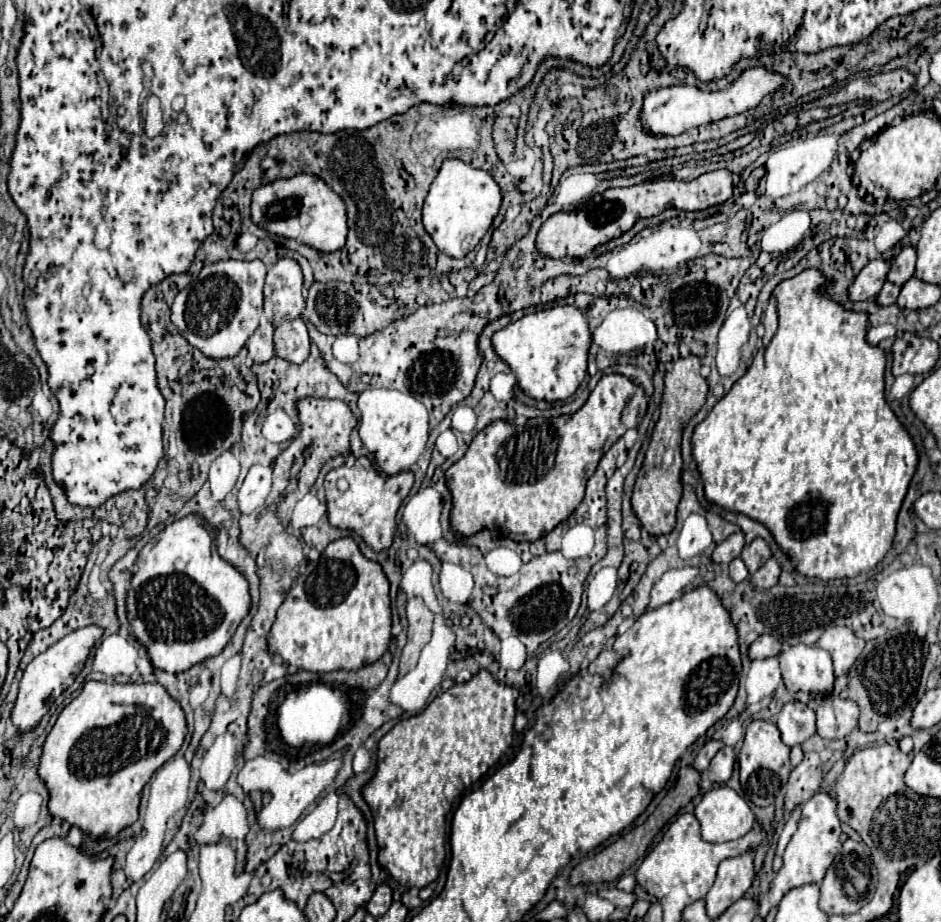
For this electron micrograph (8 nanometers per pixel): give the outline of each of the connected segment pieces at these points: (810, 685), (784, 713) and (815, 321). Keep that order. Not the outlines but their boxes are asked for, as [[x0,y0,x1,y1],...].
[[778,645,834,695],[778,703,816,747],[692,269,918,579]]

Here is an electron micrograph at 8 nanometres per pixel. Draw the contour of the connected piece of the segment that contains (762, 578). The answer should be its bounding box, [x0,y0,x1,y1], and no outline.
[752,557,782,589]

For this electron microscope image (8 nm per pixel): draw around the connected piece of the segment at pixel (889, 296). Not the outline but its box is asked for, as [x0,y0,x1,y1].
[876,281,900,305]

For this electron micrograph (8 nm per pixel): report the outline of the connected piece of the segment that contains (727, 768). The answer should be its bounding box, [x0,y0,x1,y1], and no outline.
[708,747,736,783]

